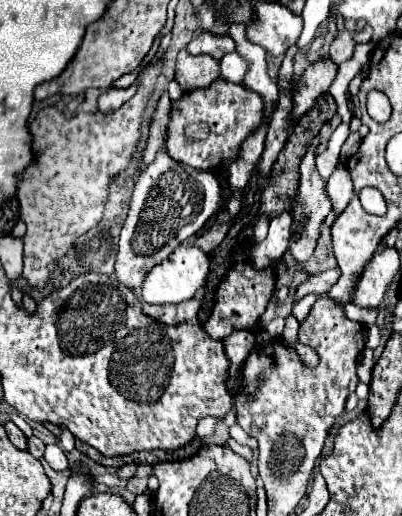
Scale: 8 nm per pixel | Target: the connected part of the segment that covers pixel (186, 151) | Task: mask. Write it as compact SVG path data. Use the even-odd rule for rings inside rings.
M218 78L208 88L184 92L180 100L172 102L164 146L172 160L208 172L224 162L236 160L242 142L260 128L262 118L264 100L260 94L248 90L244 84Z

